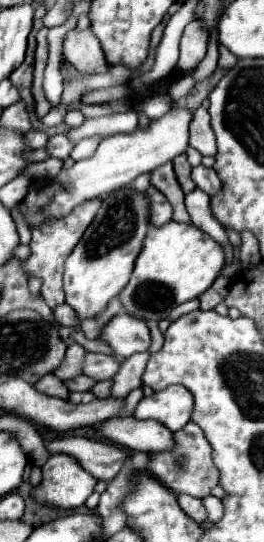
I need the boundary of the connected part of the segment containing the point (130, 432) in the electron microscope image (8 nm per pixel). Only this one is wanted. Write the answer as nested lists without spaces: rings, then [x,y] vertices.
[[[121,416],[121,418],[109,418],[105,422],[97,422],[89,428],[129,450],[163,452],[173,446],[171,432],[155,420],[137,420],[135,416]]]

